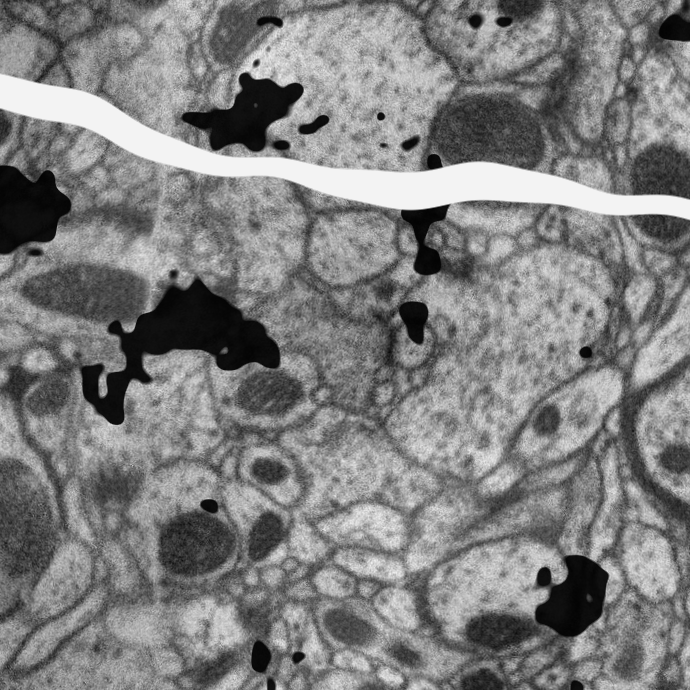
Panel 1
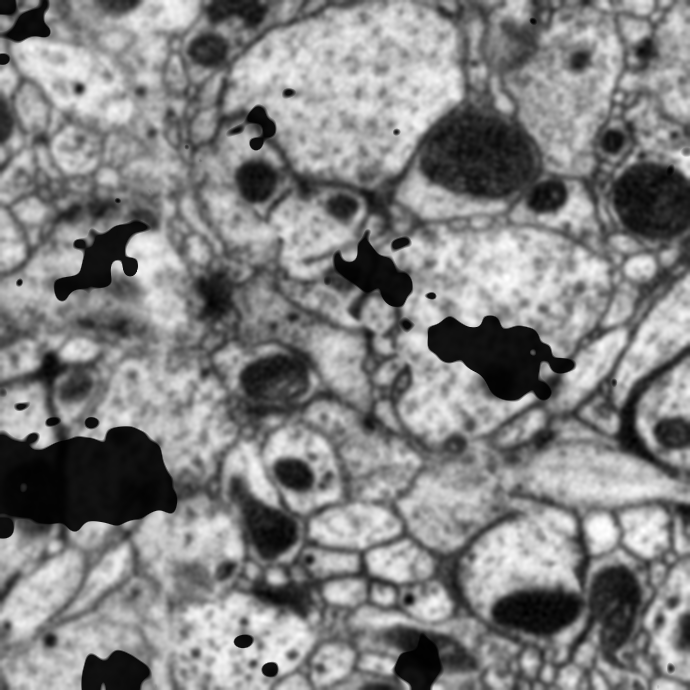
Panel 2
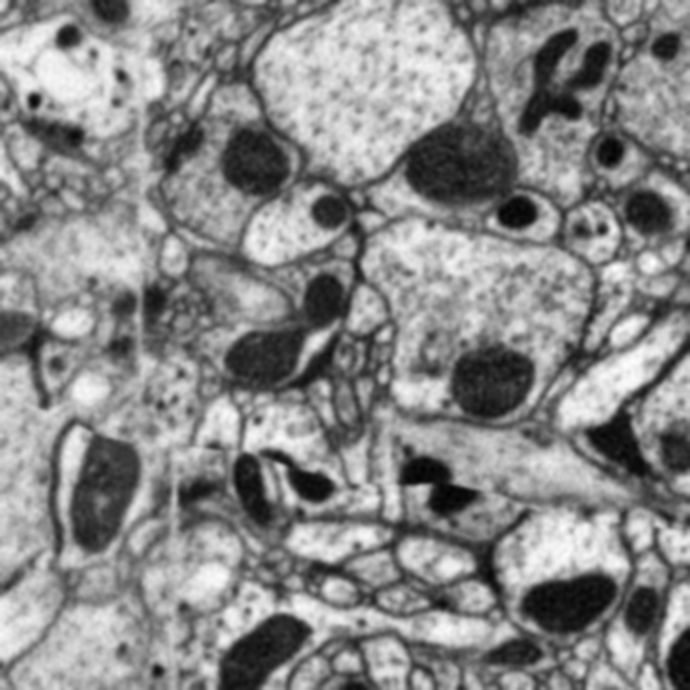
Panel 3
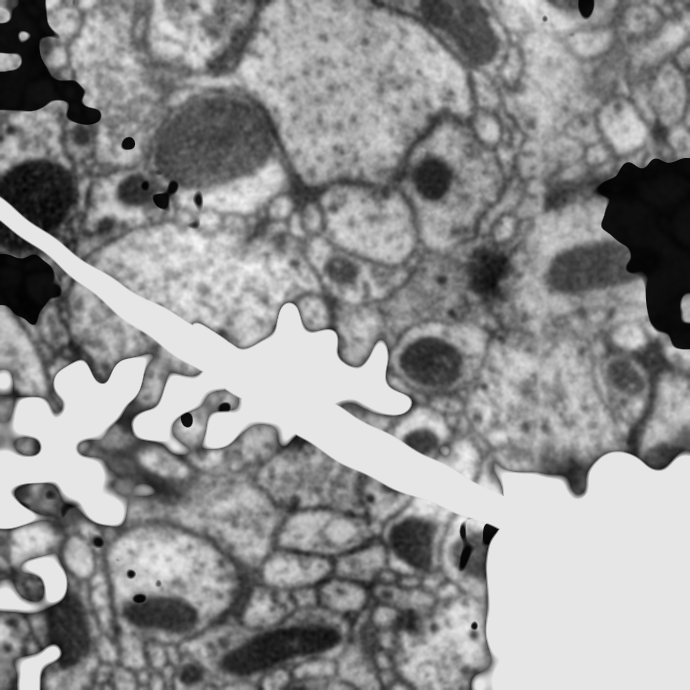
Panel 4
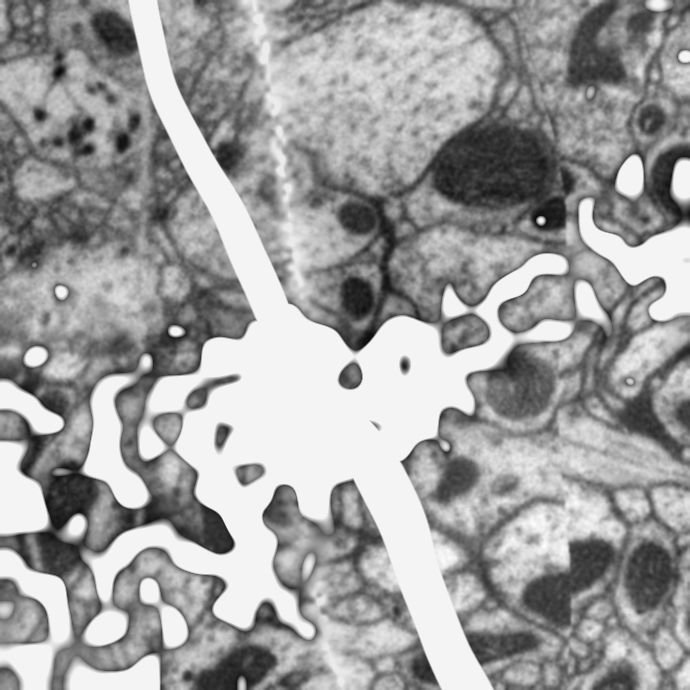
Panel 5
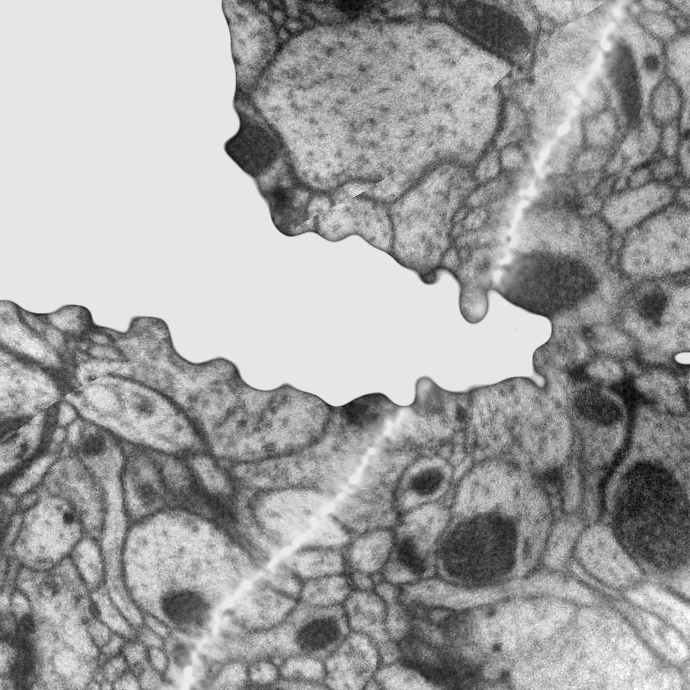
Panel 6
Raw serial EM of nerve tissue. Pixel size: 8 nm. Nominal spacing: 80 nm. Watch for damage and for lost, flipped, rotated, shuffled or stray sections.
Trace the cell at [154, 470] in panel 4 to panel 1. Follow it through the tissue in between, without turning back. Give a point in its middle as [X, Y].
[500, 483]

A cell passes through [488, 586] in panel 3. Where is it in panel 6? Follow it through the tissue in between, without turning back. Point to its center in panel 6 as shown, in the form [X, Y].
[258, 607]

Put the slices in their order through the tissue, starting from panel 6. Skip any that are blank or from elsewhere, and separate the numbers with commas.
6, 1, 4, 2, 5, 3

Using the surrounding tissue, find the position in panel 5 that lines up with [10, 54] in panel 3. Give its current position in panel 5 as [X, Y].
[14, 88]

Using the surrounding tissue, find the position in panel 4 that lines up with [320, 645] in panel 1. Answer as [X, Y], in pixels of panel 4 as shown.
[352, 655]

